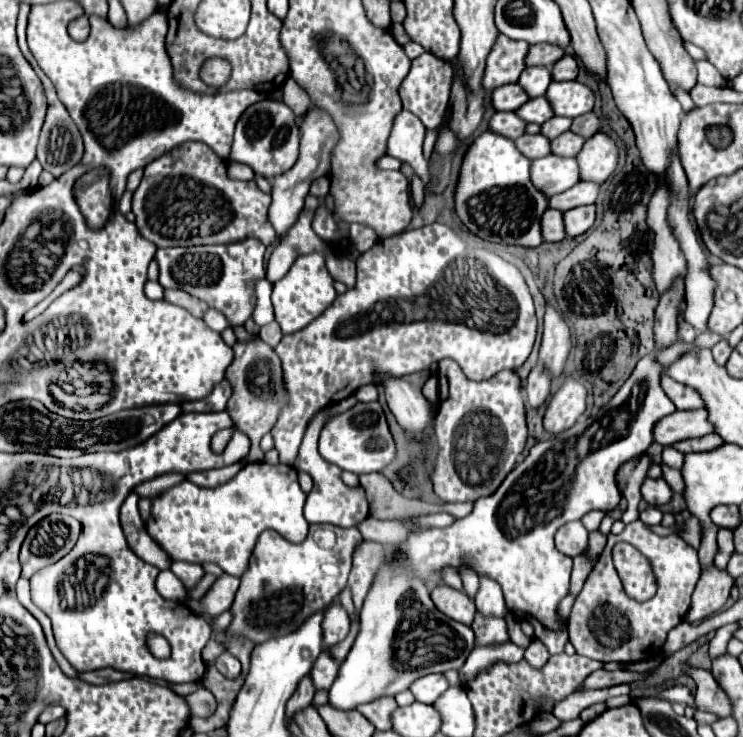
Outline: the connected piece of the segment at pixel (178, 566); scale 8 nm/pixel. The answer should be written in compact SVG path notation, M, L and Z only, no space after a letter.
M172 562L170 570L182 580L182 584L186 586L186 590L190 592L204 576L204 568L198 564L186 564L186 562Z

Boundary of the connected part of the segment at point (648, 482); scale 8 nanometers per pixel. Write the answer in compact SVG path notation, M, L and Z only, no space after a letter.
M646 478L642 484L642 498L650 506L662 506L672 500L672 488L668 486L668 482L664 478L658 478L658 480Z

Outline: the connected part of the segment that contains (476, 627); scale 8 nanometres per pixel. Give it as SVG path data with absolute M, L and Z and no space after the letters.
M476 614L474 622L472 622L472 630L476 634L476 646L494 646L494 644L510 642L508 628L502 618L492 620L492 618L484 618L484 616Z

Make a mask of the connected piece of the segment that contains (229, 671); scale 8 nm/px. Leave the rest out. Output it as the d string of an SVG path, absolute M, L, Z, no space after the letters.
M224 652L224 654L220 654L220 656L216 658L216 668L218 668L224 676L228 676L228 678L238 676L240 670L242 670L238 658L234 658L234 656L228 654L228 652Z

